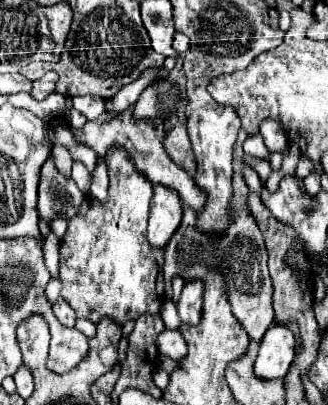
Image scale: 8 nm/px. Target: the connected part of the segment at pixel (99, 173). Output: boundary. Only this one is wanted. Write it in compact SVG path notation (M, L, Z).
M99 160L99 166L97 170L93 172L93 180L91 180L91 188L89 188L91 196L97 198L99 202L105 200L105 196L109 194L109 178L107 178L107 168L105 168L105 162Z

